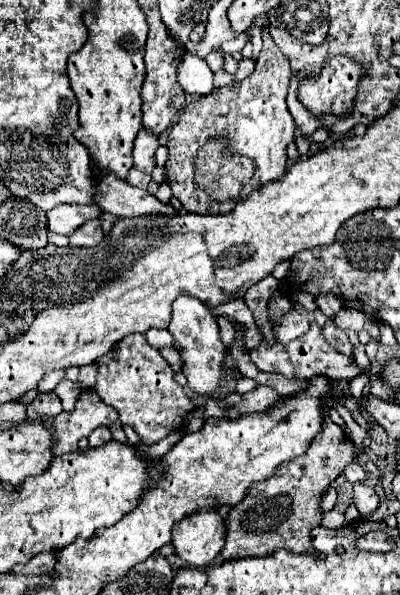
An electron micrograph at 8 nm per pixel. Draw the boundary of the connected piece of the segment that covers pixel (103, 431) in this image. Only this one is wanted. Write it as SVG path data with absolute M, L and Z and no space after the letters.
M102 426L102 428L96 428L92 434L90 434L90 448L98 448L98 446L102 446L102 444L106 444L106 442L110 442L110 438L112 438L112 434L110 434L110 430L108 430L108 426Z

